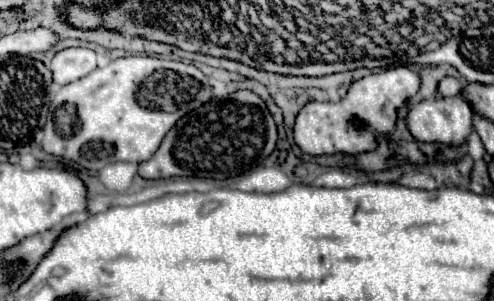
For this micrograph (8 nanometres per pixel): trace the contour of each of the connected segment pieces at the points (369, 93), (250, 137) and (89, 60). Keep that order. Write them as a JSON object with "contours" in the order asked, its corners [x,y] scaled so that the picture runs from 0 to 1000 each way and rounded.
{"contours":[[[[802,219],[789,233],[773,233],[749,252],[737,252],[729,266],[717,266],[700,306],[696,326],[688,326],[684,339],[623,339],[599,385],[595,405],[595,465],[603,478],[603,492],[615,512],[628,518],[672,518],[672,512],[733,512],[733,505],[749,505],[765,485],[765,465],[794,445],[798,439],[798,412],[802,412],[802,385],[806,385],[806,359],[834,326],[850,292],[850,259],[846,246],[838,246],[830,226],[822,219]]],[[[482,299],[466,332],[433,326],[364,392],[328,465],[320,505],[283,545],[279,578],[296,598],[344,585],[457,598],[526,551],[551,512],[559,465],[563,439],[555,425],[555,392],[547,385],[534,332],[514,306]]],[[[138,159],[113,173],[101,206],[105,266],[121,286],[154,272],[194,226],[194,179],[178,159]]]]}

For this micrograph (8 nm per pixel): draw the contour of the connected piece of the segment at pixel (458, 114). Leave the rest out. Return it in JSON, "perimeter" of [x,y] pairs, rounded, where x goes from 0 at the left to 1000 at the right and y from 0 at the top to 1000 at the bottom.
{"perimeter":[[[879,326],[834,352],[822,392],[846,472],[931,485],[955,445],[955,359],[935,326]]]}

